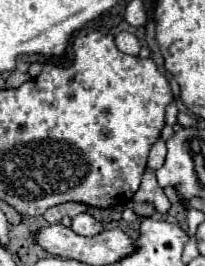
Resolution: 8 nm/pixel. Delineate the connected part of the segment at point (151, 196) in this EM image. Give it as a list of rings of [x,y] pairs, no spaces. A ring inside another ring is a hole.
[[[146,169],[146,173],[142,175],[142,185],[140,185],[140,189],[134,193],[132,199],[138,201],[138,203],[148,201],[148,203],[152,203],[160,213],[168,213],[170,207],[172,207],[170,201],[168,201],[168,197],[164,195],[164,191],[160,189],[160,185],[156,183],[154,169]]]

